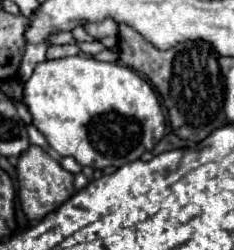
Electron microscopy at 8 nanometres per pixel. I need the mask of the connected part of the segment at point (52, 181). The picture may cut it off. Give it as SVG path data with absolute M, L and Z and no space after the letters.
M29 145L29 149L19 157L17 163L17 179L19 179L19 201L23 213L31 221L43 219L47 213L55 211L61 203L65 203L73 193L73 173L65 171L57 159L53 159L47 151L37 145Z

